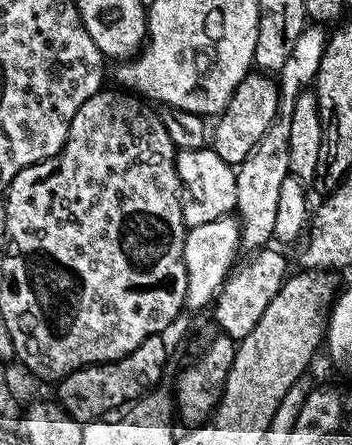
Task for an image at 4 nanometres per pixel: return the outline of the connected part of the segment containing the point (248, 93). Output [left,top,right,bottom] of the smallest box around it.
[212,72,278,167]

